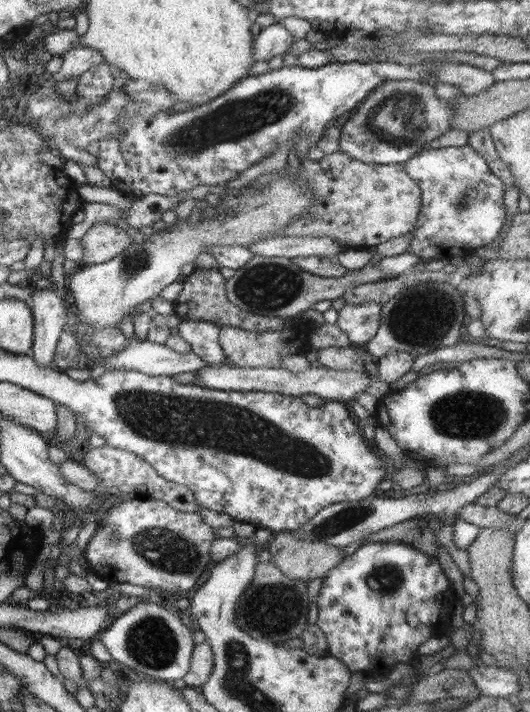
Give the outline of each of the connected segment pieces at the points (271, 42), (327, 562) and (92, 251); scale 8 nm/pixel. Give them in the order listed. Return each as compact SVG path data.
M274 23L268 28L263 28L257 38L254 37L251 54L253 54L255 62L268 61L278 54L284 55L296 40L297 38L292 37L284 26Z
M292 531L273 533L266 543L271 562L290 578L306 584L315 578L323 578L329 570L342 562L342 550L321 540L298 540Z
M96 223L81 238L83 259L80 265L108 262L133 245L126 230L107 223Z

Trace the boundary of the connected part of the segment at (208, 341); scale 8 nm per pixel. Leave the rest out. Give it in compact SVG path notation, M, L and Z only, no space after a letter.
M182 320L176 332L190 343L191 351L208 364L230 364L219 343L220 327L203 320Z

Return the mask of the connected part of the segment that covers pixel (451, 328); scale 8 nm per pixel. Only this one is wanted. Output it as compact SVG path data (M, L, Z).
M446 279L419 282L400 291L383 303L380 326L377 333L362 348L372 354L375 360L393 352L409 352L420 357L442 347L450 347L462 340L462 326L468 315L455 282Z

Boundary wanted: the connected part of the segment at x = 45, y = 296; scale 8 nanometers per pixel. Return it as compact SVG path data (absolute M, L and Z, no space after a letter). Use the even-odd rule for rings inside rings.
M31 284L33 293L28 300L33 304L33 343L30 355L40 366L50 367L50 363L54 361L58 339L64 332L62 326L68 324L68 309L53 286L40 290L33 285Z

